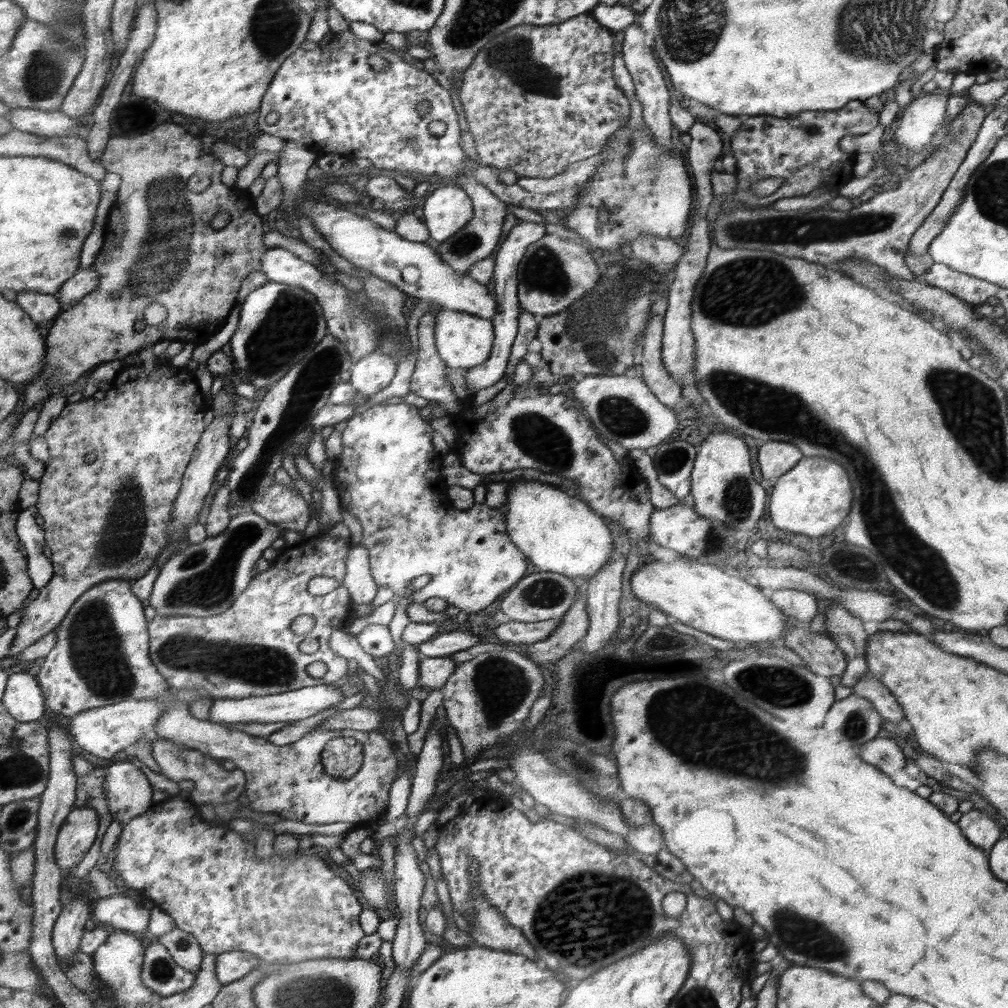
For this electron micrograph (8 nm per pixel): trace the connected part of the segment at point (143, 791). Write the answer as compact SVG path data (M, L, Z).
M116 761L109 766L105 786L111 815L122 826L153 806L148 778L130 761Z

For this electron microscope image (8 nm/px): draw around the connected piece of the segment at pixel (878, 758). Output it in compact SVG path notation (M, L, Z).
M874 737L863 748L864 760L888 773L889 777L900 772L908 761L898 740Z

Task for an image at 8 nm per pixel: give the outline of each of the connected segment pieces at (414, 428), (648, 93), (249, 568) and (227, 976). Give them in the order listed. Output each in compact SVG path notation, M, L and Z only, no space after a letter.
M398 403L392 405L366 406L352 418L347 419L347 426L342 432L342 454L332 459L333 474L330 476L333 487L338 491L341 504L350 514L354 514L356 520L362 526L362 539L359 544L363 544L369 550L369 568L375 584L380 588L390 588L396 598L406 595L406 587L411 584L413 579L420 576L426 576L429 582L418 591L412 591L410 599L414 603L424 603L428 598L437 598L446 600L447 606L458 607L464 613L477 613L478 610L490 606L498 596L502 596L506 590L512 590L520 580L524 579L524 574L528 570L526 564L526 555L511 540L508 533L506 512L503 508L490 508L484 504L475 504L472 508L460 510L452 504L447 495L448 486L442 475L443 456L435 451L433 443L434 431L430 422L422 412L414 405Z
M630 24L624 30L625 36L622 43L622 56L625 62L626 68L629 70L634 87L636 87L636 94L638 101L642 104L642 113L644 124L648 129L652 130L654 139L658 141L659 148L670 148L672 144L672 135L670 135L673 127L673 123L669 118L670 94L666 84L664 83L664 77L662 72L658 69L658 64L654 59L654 50L652 47L648 47L645 44L645 31L638 26L638 24Z
M254 511L240 513L231 518L226 530L212 538L207 537L198 544L189 544L179 554L172 555L166 564L162 565L150 594L150 606L156 609L156 616L205 616L220 615L227 612L236 603L242 592L250 585L255 574L256 561L262 557L266 548L281 536L281 528L273 522L268 522Z
M236 951L223 952L217 955L215 973L217 979L223 984L230 984L258 966L257 956L251 952Z

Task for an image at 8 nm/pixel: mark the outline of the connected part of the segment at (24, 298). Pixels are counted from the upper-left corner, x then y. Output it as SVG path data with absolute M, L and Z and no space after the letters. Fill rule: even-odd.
M20 292L15 302L37 323L54 319L63 309L55 295L43 292Z

